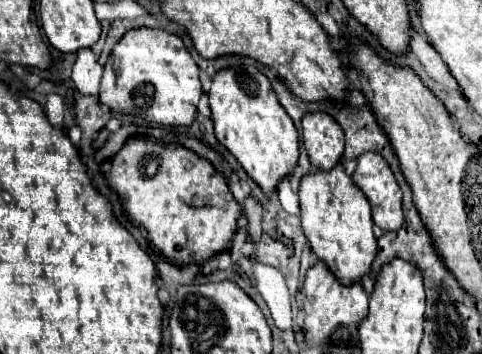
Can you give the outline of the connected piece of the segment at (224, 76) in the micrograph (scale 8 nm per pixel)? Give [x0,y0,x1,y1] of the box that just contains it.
[208,70,298,196]

